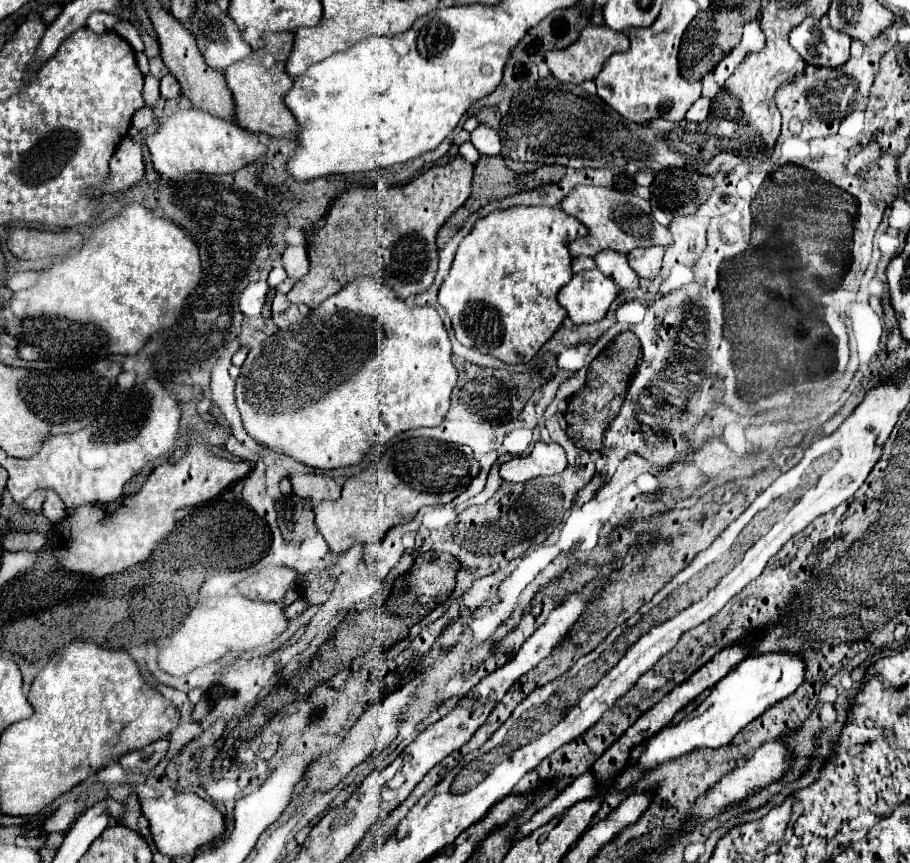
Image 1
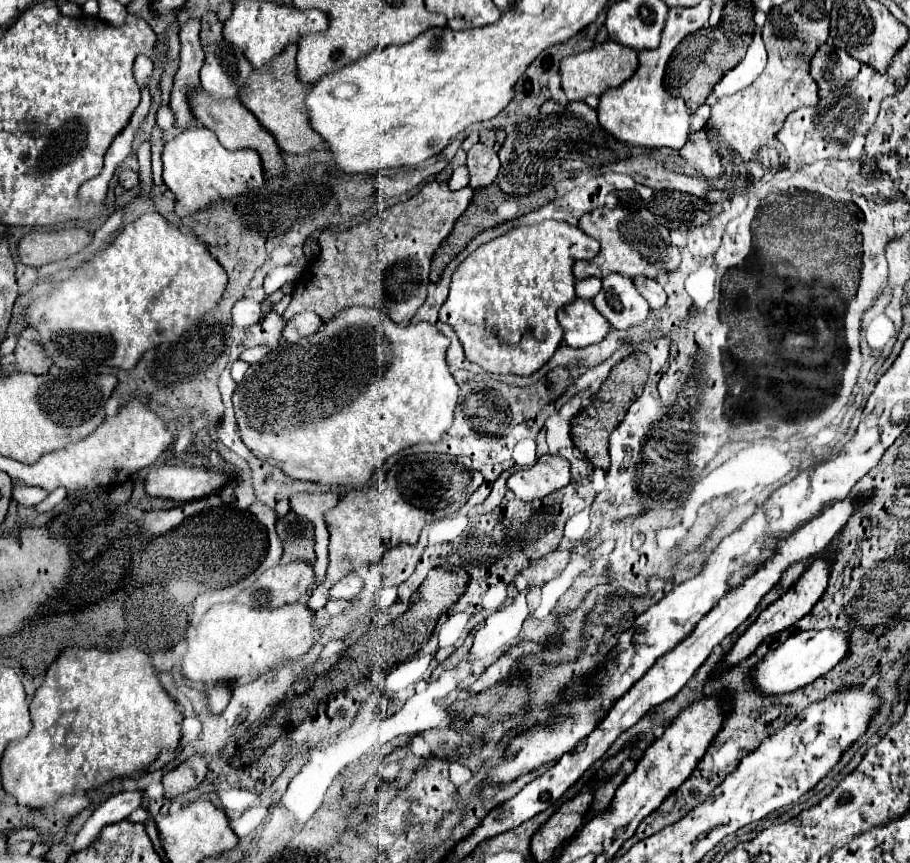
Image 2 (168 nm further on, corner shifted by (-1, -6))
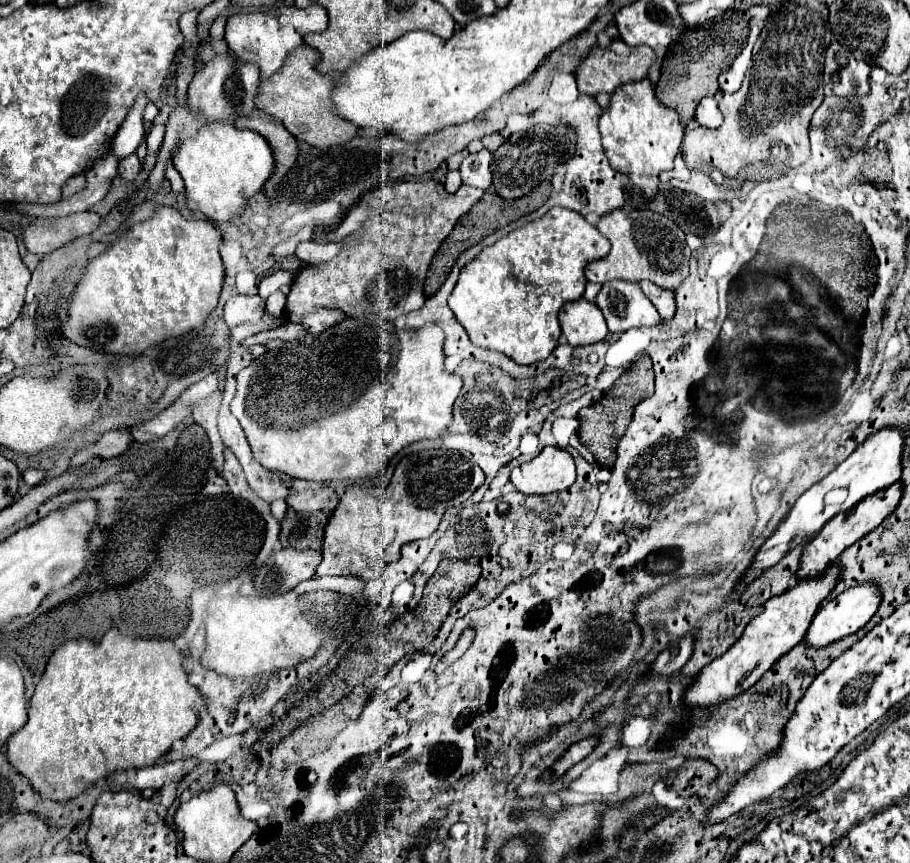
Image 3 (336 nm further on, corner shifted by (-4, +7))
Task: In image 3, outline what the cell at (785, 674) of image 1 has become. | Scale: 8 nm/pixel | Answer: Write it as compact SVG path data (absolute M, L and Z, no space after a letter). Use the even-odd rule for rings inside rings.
M863 581L855 587L849 587L819 609L819 613L813 617L811 629L807 631L807 637L803 641L807 641L807 645L815 645L815 647L829 645L831 641L837 641L839 637L847 637L847 635L855 633L877 613L877 609L879 609L879 585L877 583Z

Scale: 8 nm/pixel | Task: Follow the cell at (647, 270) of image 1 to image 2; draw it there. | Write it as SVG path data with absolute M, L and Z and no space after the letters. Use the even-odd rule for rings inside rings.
M636 276L632 278L634 286L640 290L640 294L648 300L650 308L662 308L666 304L666 292L664 288L658 284L656 278L648 278L648 276Z

